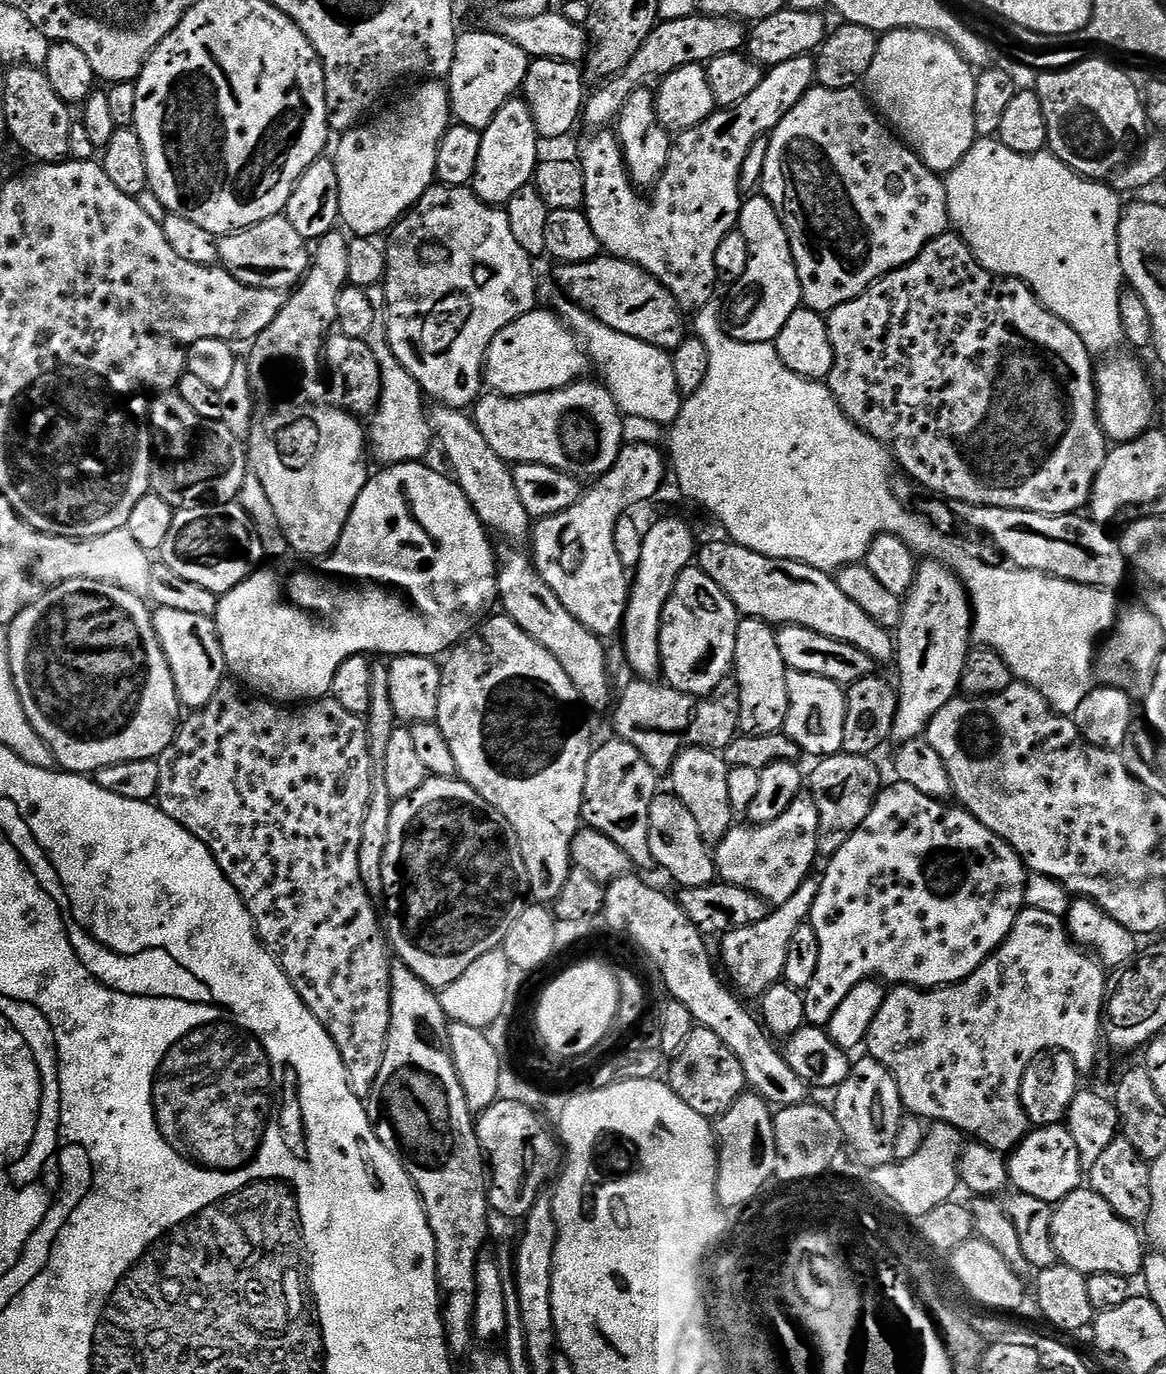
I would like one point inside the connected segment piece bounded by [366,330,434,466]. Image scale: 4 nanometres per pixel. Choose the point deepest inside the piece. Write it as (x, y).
(401, 432)

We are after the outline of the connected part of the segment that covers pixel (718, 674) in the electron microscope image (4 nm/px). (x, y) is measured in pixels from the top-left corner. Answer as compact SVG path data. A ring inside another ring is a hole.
M699 566L684 568L674 582L674 590L670 590L670 598L666 598L660 623L660 670L668 687L691 696L711 697L721 687L719 684L733 675L734 638L738 638L741 619L734 602L722 594L722 586L718 586L710 574L703 572Z

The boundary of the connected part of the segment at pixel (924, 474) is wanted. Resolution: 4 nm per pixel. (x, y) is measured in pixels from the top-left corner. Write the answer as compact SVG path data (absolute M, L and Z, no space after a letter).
M949 230L934 237L930 243L925 245L923 250L912 259L909 264L902 268L895 268L894 271L886 273L880 279L873 282L868 289L858 298L854 298L850 302L842 302L842 306L838 306L833 312L827 313L828 333L830 334L830 346L834 350L834 366L830 370L827 378L828 389L834 394L834 398L838 402L838 406L855 424L862 429L863 432L869 432L871 436L878 442L882 442L888 447L892 453L895 463L900 464L921 484L924 488L929 488L932 492L937 492L940 496L952 500L956 504L975 504L977 508L1009 508L1010 510L1026 510L1034 514L1062 514L1070 516L1081 511L1080 508L1089 503L1092 498L1092 483L1094 478L1098 476L1098 470L1102 466L1102 462L1106 462L1110 451L1110 441L1104 435L1100 419L1096 413L1096 374L1094 371L1093 353L1089 352L1088 347L1082 342L1080 335L1069 326L1062 318L1058 318L1054 313L1037 298L1036 293L1032 291L1030 285L1025 280L1019 280L1017 276L997 276L995 272L986 270L976 261L972 255L971 248L964 243L963 236L955 231Z

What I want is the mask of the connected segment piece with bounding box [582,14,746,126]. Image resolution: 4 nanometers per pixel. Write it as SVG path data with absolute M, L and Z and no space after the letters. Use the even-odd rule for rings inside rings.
M693 14L677 20L660 20L656 29L642 42L632 61L623 72L601 83L596 93L589 95L584 102L583 123L588 126L608 126L620 114L624 100L645 83L647 76L663 78L669 76L687 64L707 65L709 60L718 58L718 54L739 52L746 44L746 28L741 21L730 16L706 16Z

